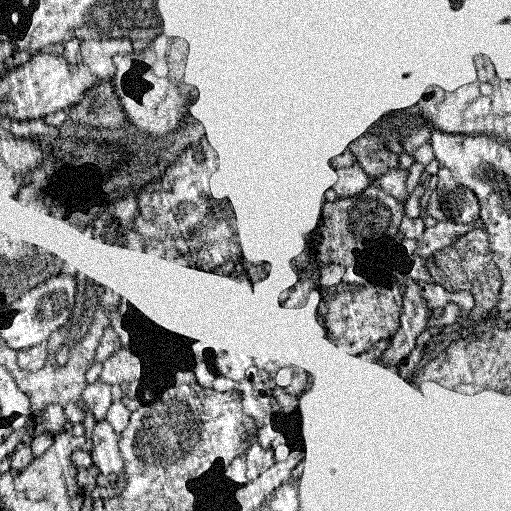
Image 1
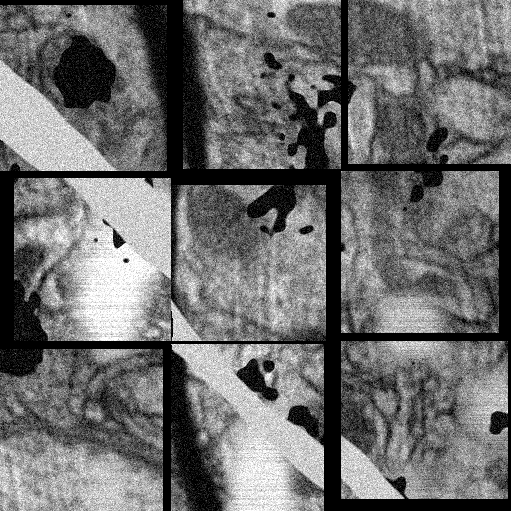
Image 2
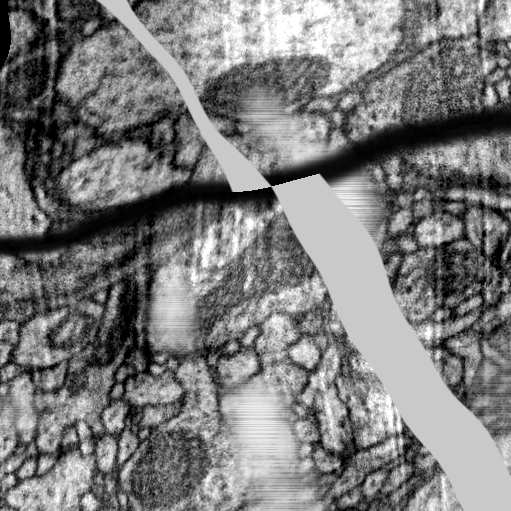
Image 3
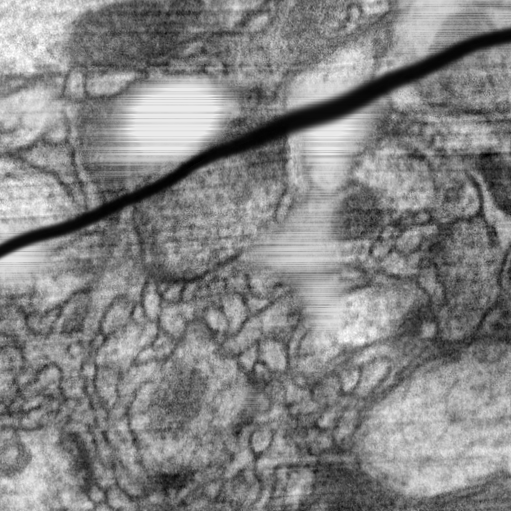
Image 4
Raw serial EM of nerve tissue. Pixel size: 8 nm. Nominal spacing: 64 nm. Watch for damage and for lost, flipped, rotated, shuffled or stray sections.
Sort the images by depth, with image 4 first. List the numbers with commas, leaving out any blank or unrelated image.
4, 2, 1, 3

